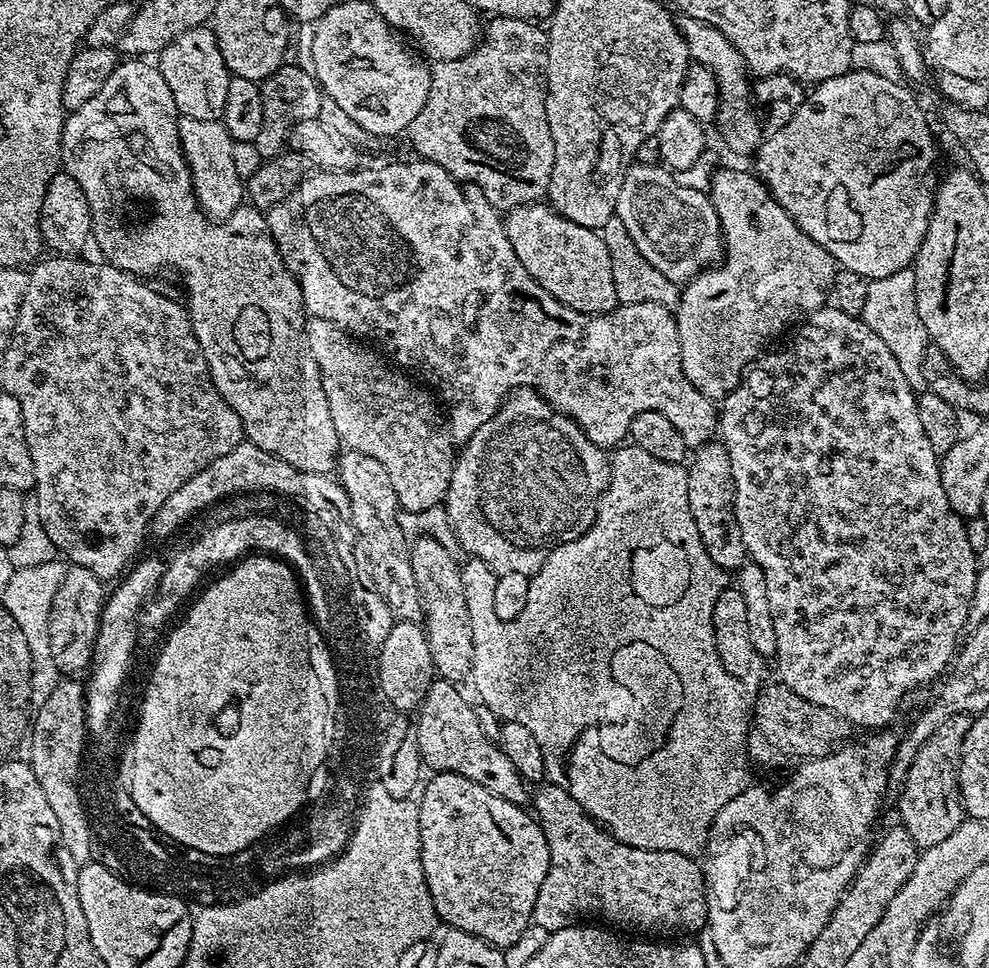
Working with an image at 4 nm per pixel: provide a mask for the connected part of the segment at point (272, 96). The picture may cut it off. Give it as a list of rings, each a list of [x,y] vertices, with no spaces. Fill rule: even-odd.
[[[285,62],[278,71],[267,76],[260,84],[262,130],[258,130],[258,138],[254,143],[262,158],[277,156],[278,153],[285,151],[290,130],[294,130],[298,122],[316,119],[320,109],[322,89],[317,84],[315,75],[307,67],[304,68]]]

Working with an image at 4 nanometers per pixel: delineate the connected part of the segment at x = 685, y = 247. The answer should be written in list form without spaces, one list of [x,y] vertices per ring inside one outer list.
[[[633,163],[626,173],[626,183],[618,190],[616,217],[626,226],[634,246],[642,250],[642,258],[654,266],[661,274],[666,274],[670,282],[683,286],[693,280],[705,268],[720,263],[724,255],[724,235],[720,233],[720,219],[712,205],[712,197],[707,191],[699,192],[696,188],[687,188],[679,184],[677,177],[667,167],[655,168],[652,164]]]

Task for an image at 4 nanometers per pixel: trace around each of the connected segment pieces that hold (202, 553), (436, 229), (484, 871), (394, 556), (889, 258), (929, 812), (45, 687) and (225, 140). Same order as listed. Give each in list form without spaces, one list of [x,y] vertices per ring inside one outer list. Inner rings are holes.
[[[240,516],[237,520],[224,520],[221,524],[214,525],[201,540],[196,540],[189,548],[182,549],[172,561],[167,561],[154,598],[145,603],[140,609],[140,617],[136,619],[139,643],[157,643],[158,637],[165,631],[164,623],[167,622],[172,607],[180,600],[176,592],[190,591],[199,582],[200,575],[210,571],[215,564],[228,566],[249,554],[275,554],[287,561],[297,573],[308,572],[308,561],[312,559],[309,550],[304,549],[303,542],[282,521],[275,520],[272,516]]]
[[[411,159],[404,160],[401,164],[384,164],[381,168],[365,166],[357,168],[355,172],[313,171],[313,176],[312,173],[305,175],[302,183],[291,194],[286,194],[286,198],[282,198],[278,206],[267,209],[268,232],[274,238],[282,262],[298,282],[304,310],[308,316],[326,318],[326,322],[334,322],[338,327],[345,328],[353,336],[365,341],[377,340],[381,344],[379,347],[383,355],[393,365],[415,374],[435,393],[446,413],[453,441],[460,446],[472,437],[474,430],[478,430],[482,422],[488,422],[500,408],[500,403],[518,388],[536,389],[551,408],[557,408],[570,417],[583,430],[586,438],[590,438],[590,442],[605,450],[615,449],[623,441],[620,439],[628,436],[630,422],[640,412],[666,414],[666,418],[670,418],[670,423],[678,429],[678,434],[682,434],[682,442],[686,442],[690,450],[701,448],[717,435],[717,405],[710,398],[706,398],[706,394],[699,392],[682,370],[680,339],[673,309],[658,306],[658,302],[638,302],[620,304],[609,312],[591,316],[558,302],[532,277],[530,270],[526,270],[526,266],[518,262],[518,254],[514,254],[514,246],[510,246],[510,238],[506,238],[501,213],[484,197],[482,190],[471,186],[463,188],[460,181],[434,162]]]
[[[438,772],[429,775],[429,777],[429,780],[427,777],[418,796],[418,834],[420,835],[422,874],[426,878],[426,886],[430,890],[430,898],[434,902],[437,917],[443,923],[445,920],[449,929],[457,928],[466,934],[482,938],[493,948],[501,950],[508,948],[514,942],[518,942],[518,937],[533,923],[534,902],[538,898],[538,889],[542,886],[542,878],[546,878],[550,866],[550,846],[546,834],[540,829],[540,824],[531,811],[525,810],[521,805],[514,802],[506,802],[506,798],[502,798],[498,794],[490,794],[490,790],[478,786],[478,782],[470,782],[470,778],[462,778],[462,774]]]
[[[351,450],[341,451],[338,457],[338,481],[344,488],[346,498],[348,499],[347,515],[350,517],[352,524],[356,527],[356,535],[359,543],[362,545],[363,555],[366,557],[368,569],[372,572],[374,586],[378,594],[390,606],[390,614],[397,621],[405,620],[411,624],[423,621],[424,610],[422,608],[422,598],[418,594],[418,581],[414,578],[414,566],[410,562],[410,538],[402,532],[401,526],[397,523],[396,495],[394,494],[394,485],[390,483],[390,474],[382,467],[382,462],[377,462],[370,458],[370,454],[362,454]]]
[[[850,70],[838,78],[830,78],[826,82],[815,85],[807,93],[802,106],[786,122],[786,126],[775,129],[771,133],[772,137],[761,139],[759,148],[754,153],[754,171],[761,180],[767,184],[772,196],[794,218],[794,222],[822,250],[826,250],[836,259],[837,265],[846,270],[854,270],[854,274],[862,274],[868,281],[880,278],[887,278],[892,274],[897,274],[904,268],[909,267],[915,261],[918,250],[922,246],[922,238],[926,234],[926,226],[932,217],[932,204],[936,201],[936,189],[938,187],[938,175],[936,176],[936,140],[932,137],[932,128],[928,125],[929,118],[921,108],[921,101],[911,96],[903,83],[895,84],[892,80],[887,80],[884,76],[879,76],[876,72],[856,72]]]
[[[954,714],[952,718],[946,718],[946,722],[942,722],[942,726],[938,726],[938,730],[934,730],[934,734],[930,734],[930,738],[926,738],[922,750],[918,750],[918,754],[914,754],[914,762],[910,762],[906,782],[898,793],[898,799],[900,799],[899,823],[908,831],[910,838],[914,838],[916,847],[921,850],[930,846],[938,846],[938,842],[942,842],[949,834],[954,834],[954,830],[958,830],[958,826],[966,818],[964,802],[960,798],[959,767],[966,734],[970,730],[972,722],[973,717],[966,714]]]
[[[63,559],[42,562],[40,566],[26,566],[13,571],[10,582],[6,582],[6,590],[2,593],[2,607],[8,611],[10,618],[18,622],[22,635],[26,637],[26,646],[30,649],[30,698],[29,705],[33,709],[40,708],[54,693],[62,679],[58,666],[54,666],[54,657],[50,651],[50,606],[54,606],[54,594],[58,594],[58,586],[62,586],[64,569]]]
[[[180,116],[176,121],[180,149],[184,152],[184,161],[192,175],[192,192],[201,212],[209,221],[224,220],[234,210],[241,207],[246,200],[246,184],[240,179],[238,169],[234,166],[233,141],[220,120],[203,120]]]

